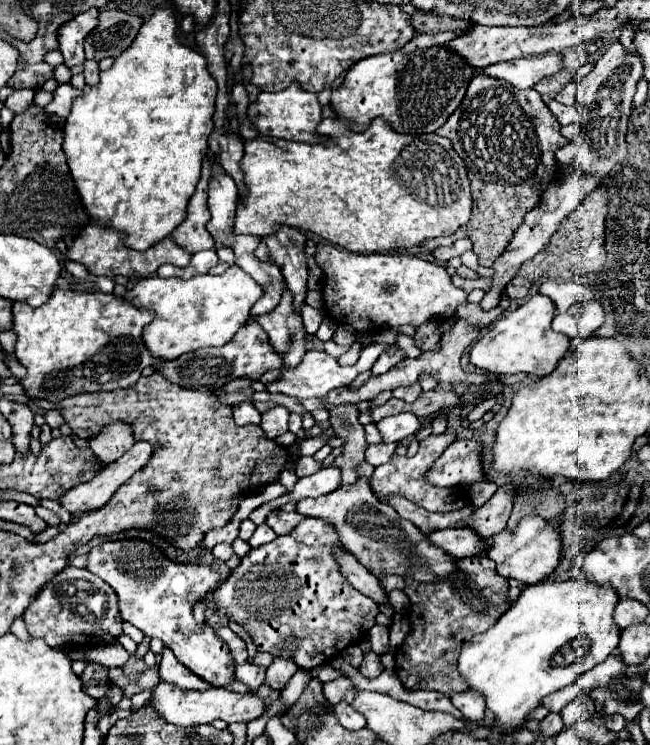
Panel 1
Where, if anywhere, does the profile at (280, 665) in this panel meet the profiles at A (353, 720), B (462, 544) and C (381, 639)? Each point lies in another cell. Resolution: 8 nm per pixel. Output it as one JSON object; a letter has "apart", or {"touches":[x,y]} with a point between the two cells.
{"A":"apart","B":"apart","C":"apart"}

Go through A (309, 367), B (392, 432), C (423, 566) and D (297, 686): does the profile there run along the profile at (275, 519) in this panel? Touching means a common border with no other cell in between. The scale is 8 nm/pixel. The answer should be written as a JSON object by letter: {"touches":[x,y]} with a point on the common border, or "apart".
{"A":"apart","B":"apart","C":{"touches":[300,514]},"D":"apart"}

